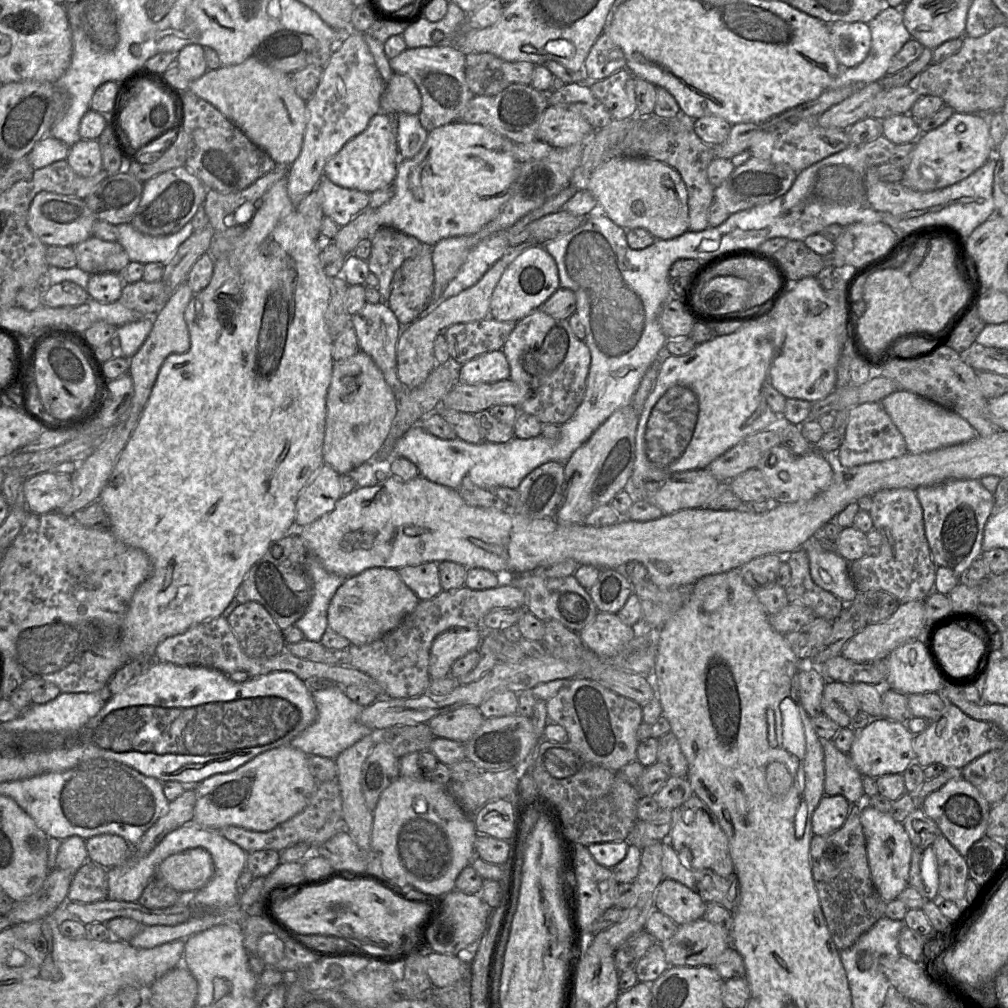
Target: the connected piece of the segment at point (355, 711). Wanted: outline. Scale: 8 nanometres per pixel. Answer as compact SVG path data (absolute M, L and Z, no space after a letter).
M336 684L325 690L312 690L312 696L318 711L317 720L291 740L288 746L299 749L307 755L318 755L335 760L341 752L372 733L372 729L359 721L359 716L365 707L348 698L340 685Z

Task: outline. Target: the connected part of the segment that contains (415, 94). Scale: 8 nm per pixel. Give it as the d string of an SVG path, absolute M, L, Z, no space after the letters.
M393 73L381 96L381 111L396 116L400 113L418 115L422 98L415 82L406 75Z

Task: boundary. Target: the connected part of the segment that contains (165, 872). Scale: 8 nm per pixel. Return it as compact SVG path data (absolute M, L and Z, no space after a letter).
M192 848L164 859L158 865L155 877L178 892L194 892L205 886L213 873L210 853L202 848Z

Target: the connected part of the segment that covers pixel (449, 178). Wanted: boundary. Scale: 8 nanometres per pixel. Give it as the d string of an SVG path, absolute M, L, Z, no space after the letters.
M461 121L428 132L420 152L399 162L393 182L395 194L389 202L376 209L379 227L392 228L433 247L442 239L475 234L498 215L509 198L519 168L512 155L513 144L508 138L480 124Z

